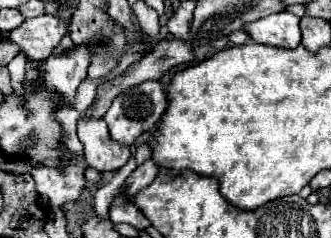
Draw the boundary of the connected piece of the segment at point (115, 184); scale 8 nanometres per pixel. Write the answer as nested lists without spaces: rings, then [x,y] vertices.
[[[130,158],[130,162],[128,162],[124,168],[120,168],[120,170],[112,176],[112,180],[110,180],[108,184],[104,184],[102,188],[98,188],[96,198],[94,198],[94,210],[96,210],[96,214],[98,214],[100,218],[108,218],[108,208],[110,208],[112,200],[120,194],[120,186],[124,184],[122,178],[126,178],[134,168],[136,168],[136,160]]]

